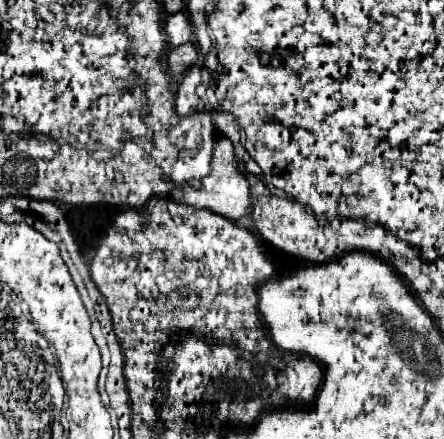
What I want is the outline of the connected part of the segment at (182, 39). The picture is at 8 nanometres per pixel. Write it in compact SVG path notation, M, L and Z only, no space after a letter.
M184 13L168 15L164 19L164 31L166 31L166 37L168 37L168 45L172 49L180 47L180 45L184 45L192 39L192 27L190 27L190 21Z

